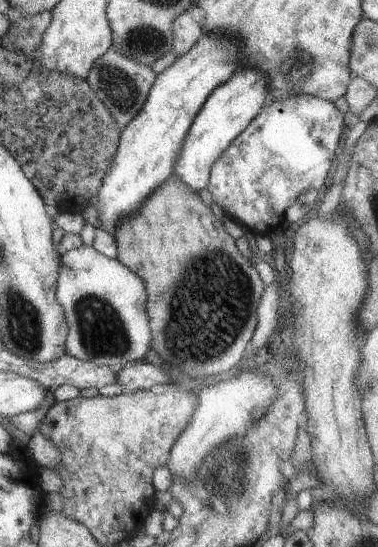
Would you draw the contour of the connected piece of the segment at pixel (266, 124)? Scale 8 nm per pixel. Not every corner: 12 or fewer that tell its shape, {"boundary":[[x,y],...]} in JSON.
{"boundary":[[266,101],[205,188],[254,234],[327,185],[343,113]]}

